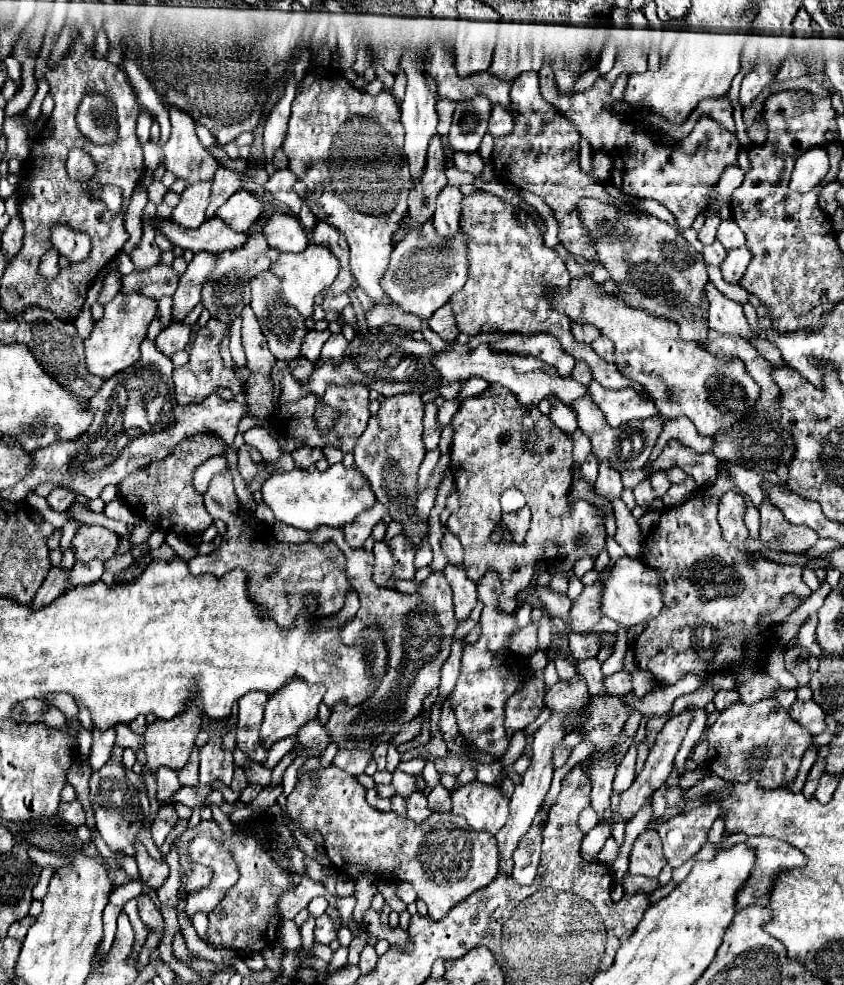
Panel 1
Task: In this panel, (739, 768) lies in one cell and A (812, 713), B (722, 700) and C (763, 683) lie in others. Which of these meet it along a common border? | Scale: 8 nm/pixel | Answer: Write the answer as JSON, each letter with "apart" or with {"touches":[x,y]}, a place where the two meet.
{"A":{"touches":[800,723]},"B":{"touches":[729,704]},"C":{"touches":[752,703]}}

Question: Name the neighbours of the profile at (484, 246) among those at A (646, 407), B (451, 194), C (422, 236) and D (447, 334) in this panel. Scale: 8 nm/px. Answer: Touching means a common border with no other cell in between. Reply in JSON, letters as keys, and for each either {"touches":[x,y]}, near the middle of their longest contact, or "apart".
{"A":{"touches":[615,389]},"B":{"touches":[460,212]},"C":{"touches":[468,263]},"D":{"touches":[455,316]}}

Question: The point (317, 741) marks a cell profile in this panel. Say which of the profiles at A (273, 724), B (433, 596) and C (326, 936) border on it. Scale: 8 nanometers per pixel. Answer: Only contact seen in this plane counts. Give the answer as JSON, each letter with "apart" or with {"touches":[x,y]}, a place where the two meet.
{"A":{"touches":[304,724]},"B":{"touches":[327,733]},"C":"apart"}

